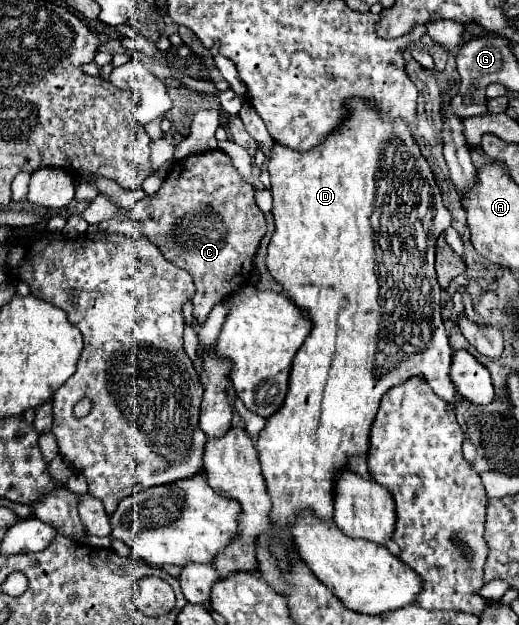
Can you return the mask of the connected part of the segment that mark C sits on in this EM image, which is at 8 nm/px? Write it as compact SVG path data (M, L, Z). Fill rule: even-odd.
M215 149L185 157L155 197L141 199L127 213L115 213L101 229L125 237L143 235L173 265L185 269L195 281L193 315L203 323L215 303L251 279L253 259L265 235L265 215L255 205L253 185L239 175L227 153Z

